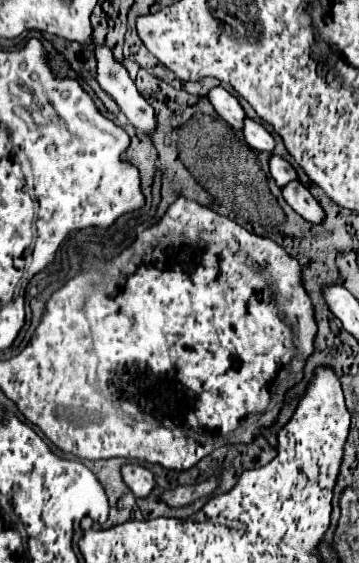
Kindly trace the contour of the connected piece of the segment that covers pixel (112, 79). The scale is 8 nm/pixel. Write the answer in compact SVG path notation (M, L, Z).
M98 46L96 54L98 54L96 56L98 60L96 78L102 90L106 90L106 94L116 100L116 104L120 106L120 110L126 114L126 118L136 130L140 130L146 136L152 136L158 126L154 108L140 96L126 68L114 60L112 52L106 46Z

